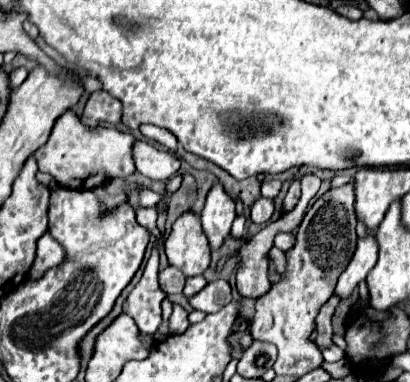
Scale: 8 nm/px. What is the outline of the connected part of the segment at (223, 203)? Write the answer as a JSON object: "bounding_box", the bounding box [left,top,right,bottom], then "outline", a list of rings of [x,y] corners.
{"bounding_box":[200,182,236,250],"outline":[[[216,182],[212,186],[212,190],[208,192],[204,210],[200,214],[202,220],[202,228],[208,236],[210,242],[210,250],[218,250],[224,240],[230,236],[230,226],[236,218],[236,210],[234,210],[234,200],[224,192],[222,184]]]}

